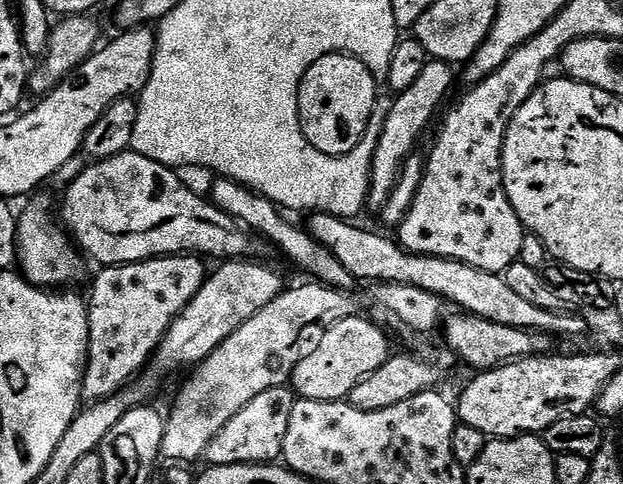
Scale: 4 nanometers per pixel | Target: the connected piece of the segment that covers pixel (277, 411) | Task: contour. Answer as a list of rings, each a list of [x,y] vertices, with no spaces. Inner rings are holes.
[[[284,385],[265,389],[265,393],[257,393],[241,413],[234,415],[209,441],[206,462],[212,467],[242,467],[244,465],[271,465],[283,454],[285,429],[289,429],[289,421],[296,418],[295,403],[297,396],[290,386]]]

